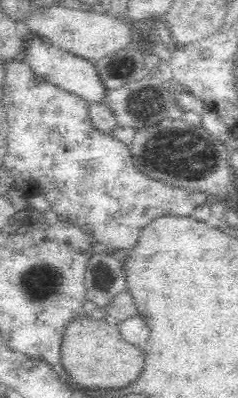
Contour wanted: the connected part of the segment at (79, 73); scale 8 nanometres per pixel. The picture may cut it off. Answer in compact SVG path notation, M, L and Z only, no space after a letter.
M31 35L30 42L29 48L25 51L28 57L24 59L34 68L34 72L40 77L42 85L59 85L62 89L84 98L84 101L89 104L102 103L101 101L106 101L106 97L108 101L110 89L104 85L94 62L62 48L48 45L36 37L31 37Z

